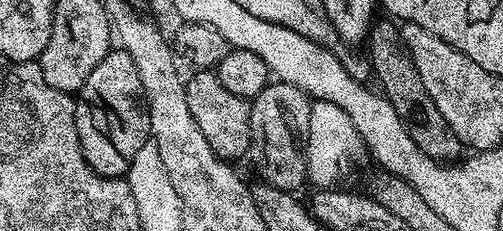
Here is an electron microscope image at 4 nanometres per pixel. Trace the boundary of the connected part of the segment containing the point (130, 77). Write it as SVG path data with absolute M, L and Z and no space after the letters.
M109 49L102 63L98 63L98 67L90 71L86 83L82 83L75 102L80 146L84 148L84 158L88 160L89 167L100 177L124 177L130 171L130 163L134 163L134 155L138 155L138 147L150 139L148 104L142 91L142 79L138 79L138 67L134 67L134 59L130 59L124 49Z

